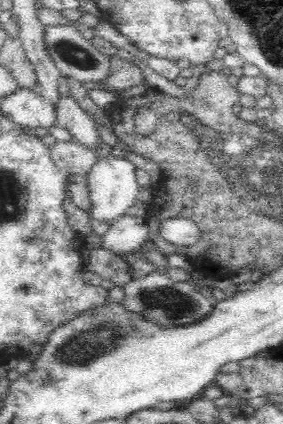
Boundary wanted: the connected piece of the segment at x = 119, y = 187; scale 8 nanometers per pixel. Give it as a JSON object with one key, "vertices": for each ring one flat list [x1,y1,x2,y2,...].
{"vertices":[[111,153,105,157,99,156,97,163,86,177,93,203,93,210,90,212,93,221,113,223,117,218,123,217,123,210,127,210,135,203,137,192,141,188,136,177,137,170,135,164,124,156,113,156]]}

